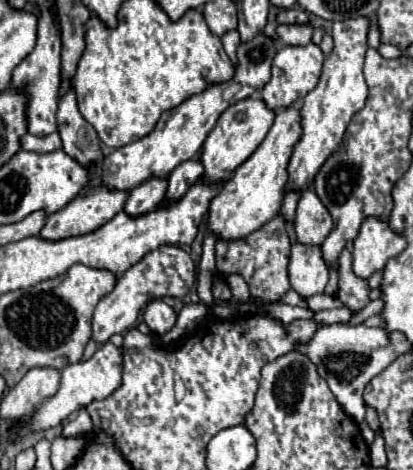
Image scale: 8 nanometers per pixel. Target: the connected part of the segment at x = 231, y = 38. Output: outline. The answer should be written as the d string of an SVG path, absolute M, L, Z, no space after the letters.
M234 29L234 31L230 31L230 33L224 33L222 43L224 43L224 51L228 53L228 57L230 57L230 59L236 59L236 47L238 47L238 43L240 43L238 31Z

